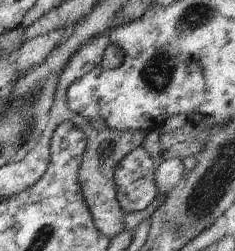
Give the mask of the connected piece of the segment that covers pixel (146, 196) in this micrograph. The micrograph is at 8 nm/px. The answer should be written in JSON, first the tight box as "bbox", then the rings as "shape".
{"bbox":[114,148,157,212],"shape":[[[144,148],[128,152],[114,168],[116,197],[123,212],[145,210],[157,197],[154,183],[157,164]]]}

